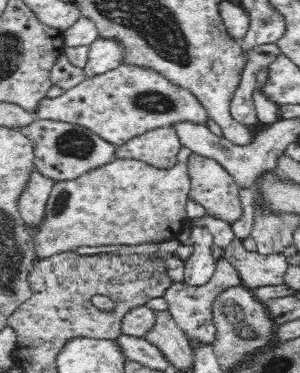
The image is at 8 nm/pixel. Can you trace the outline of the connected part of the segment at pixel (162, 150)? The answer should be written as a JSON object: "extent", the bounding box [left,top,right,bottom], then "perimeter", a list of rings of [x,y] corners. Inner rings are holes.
{"extent":[114,127,181,169],"perimeter":[[[174,127],[154,128],[117,146],[114,158],[141,160],[156,168],[168,169],[177,163],[181,147]]]}

